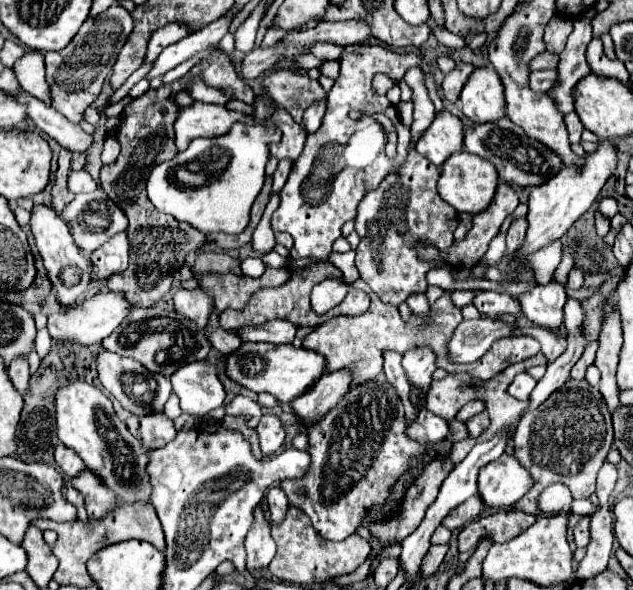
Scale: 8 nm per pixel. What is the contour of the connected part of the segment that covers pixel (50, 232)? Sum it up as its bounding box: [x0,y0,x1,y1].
[30,204,90,304]

